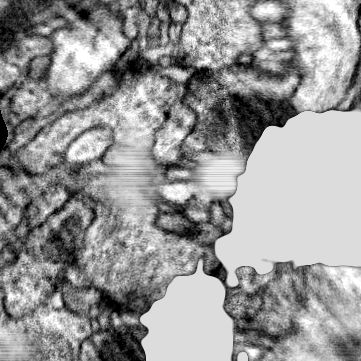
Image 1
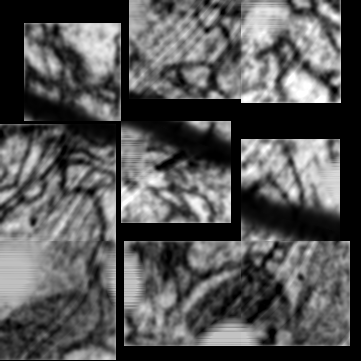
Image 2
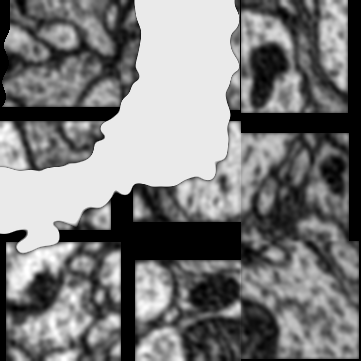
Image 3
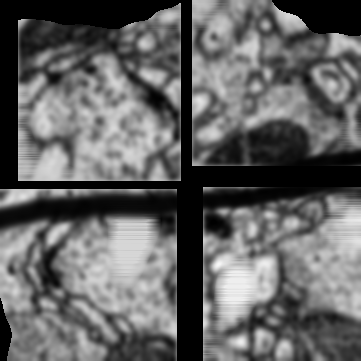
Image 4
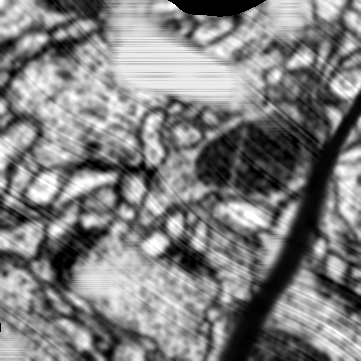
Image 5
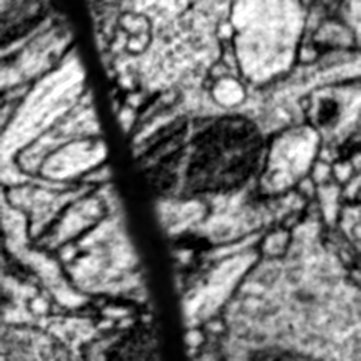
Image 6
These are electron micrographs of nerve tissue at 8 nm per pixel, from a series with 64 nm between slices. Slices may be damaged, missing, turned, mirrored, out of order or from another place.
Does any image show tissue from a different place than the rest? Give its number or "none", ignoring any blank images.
3

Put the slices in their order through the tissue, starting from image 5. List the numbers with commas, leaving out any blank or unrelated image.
5, 4, 2, 6, 1

